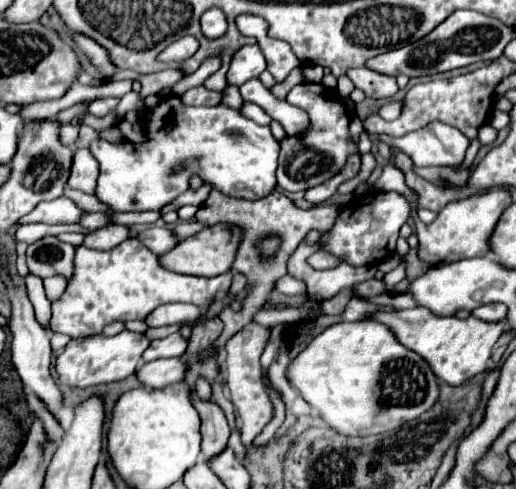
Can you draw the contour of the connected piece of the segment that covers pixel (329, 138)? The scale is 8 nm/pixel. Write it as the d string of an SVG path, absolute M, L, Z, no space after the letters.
M297 84L287 94L287 102L303 108L311 118L311 128L301 138L281 140L279 168L277 168L277 186L285 192L299 192L323 184L333 178L345 164L349 154L357 152L357 146L349 142L349 112L347 104L339 98L337 90L325 88L321 84Z

